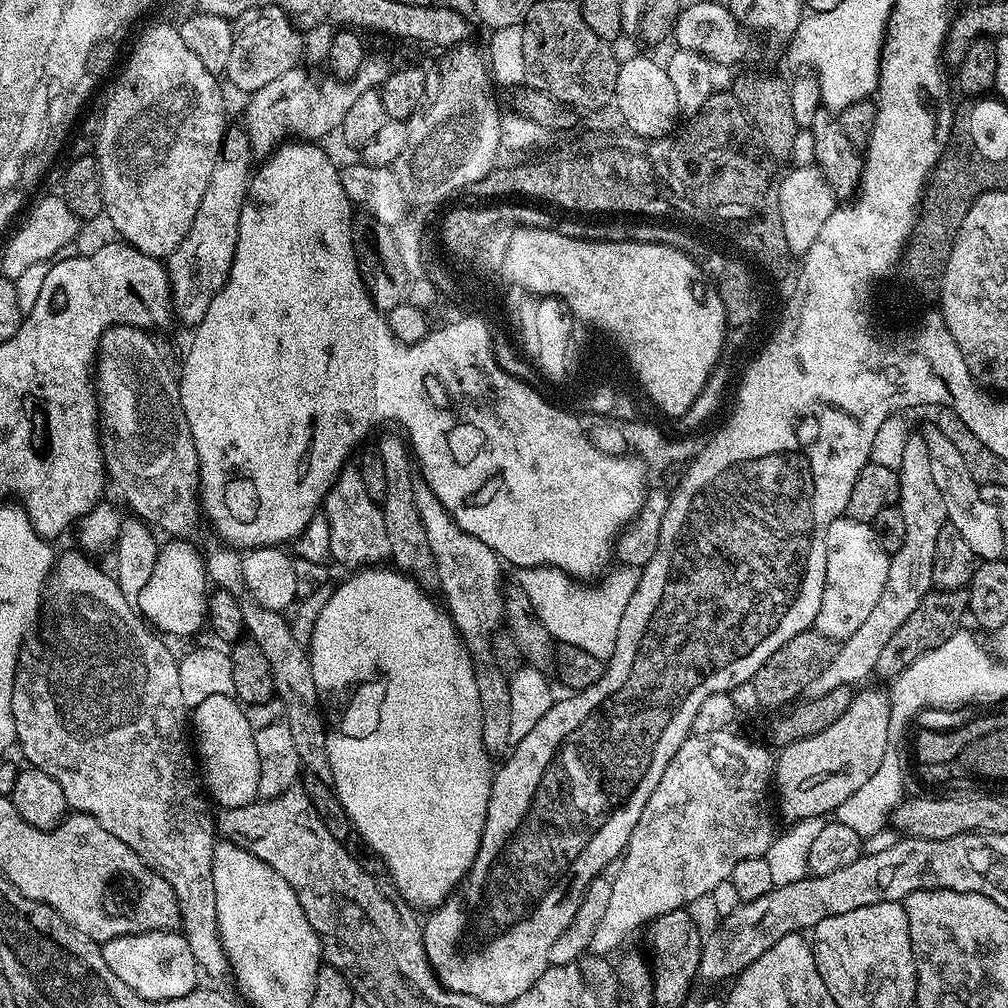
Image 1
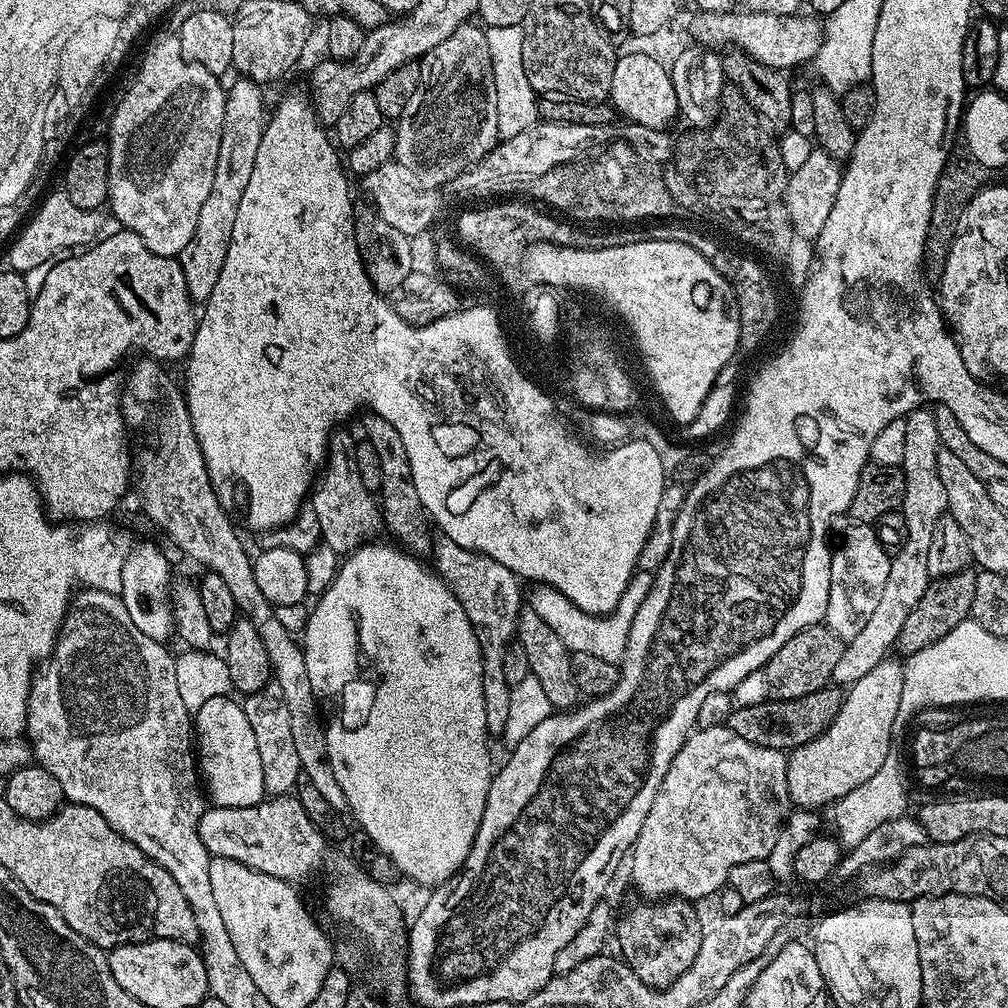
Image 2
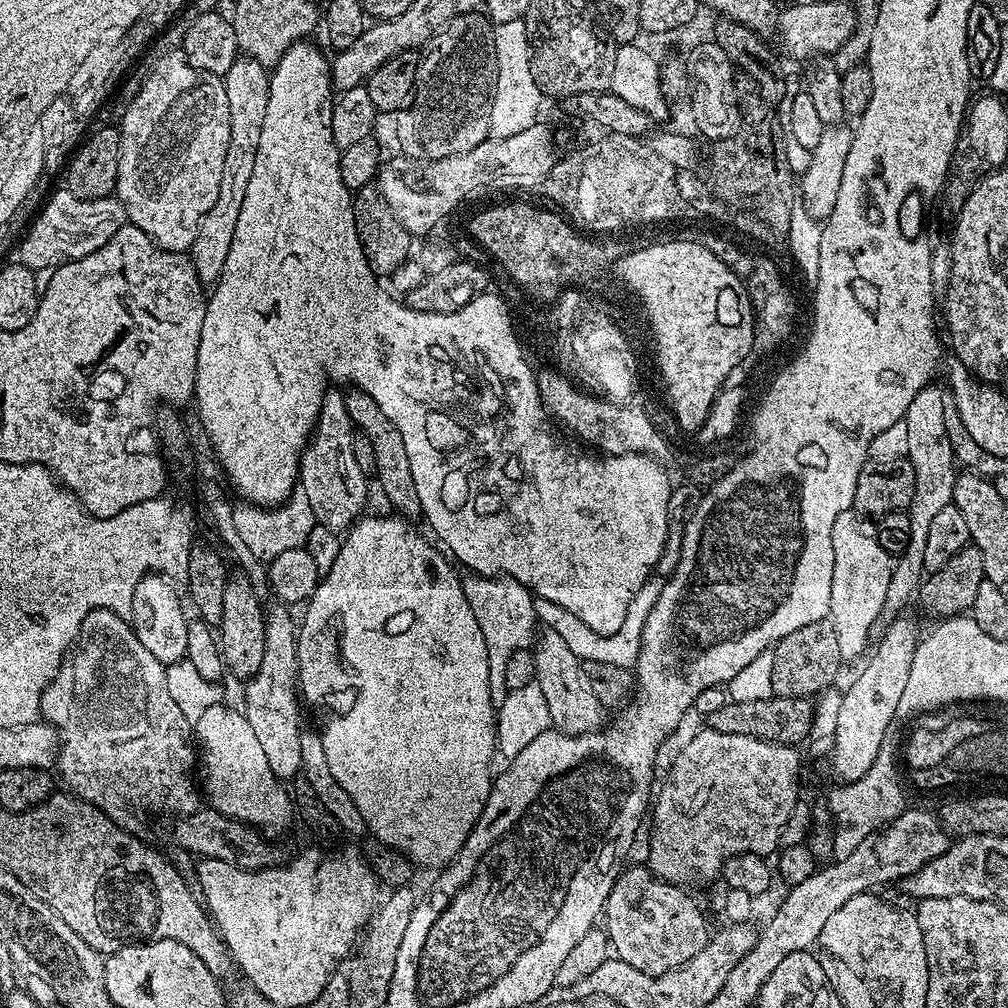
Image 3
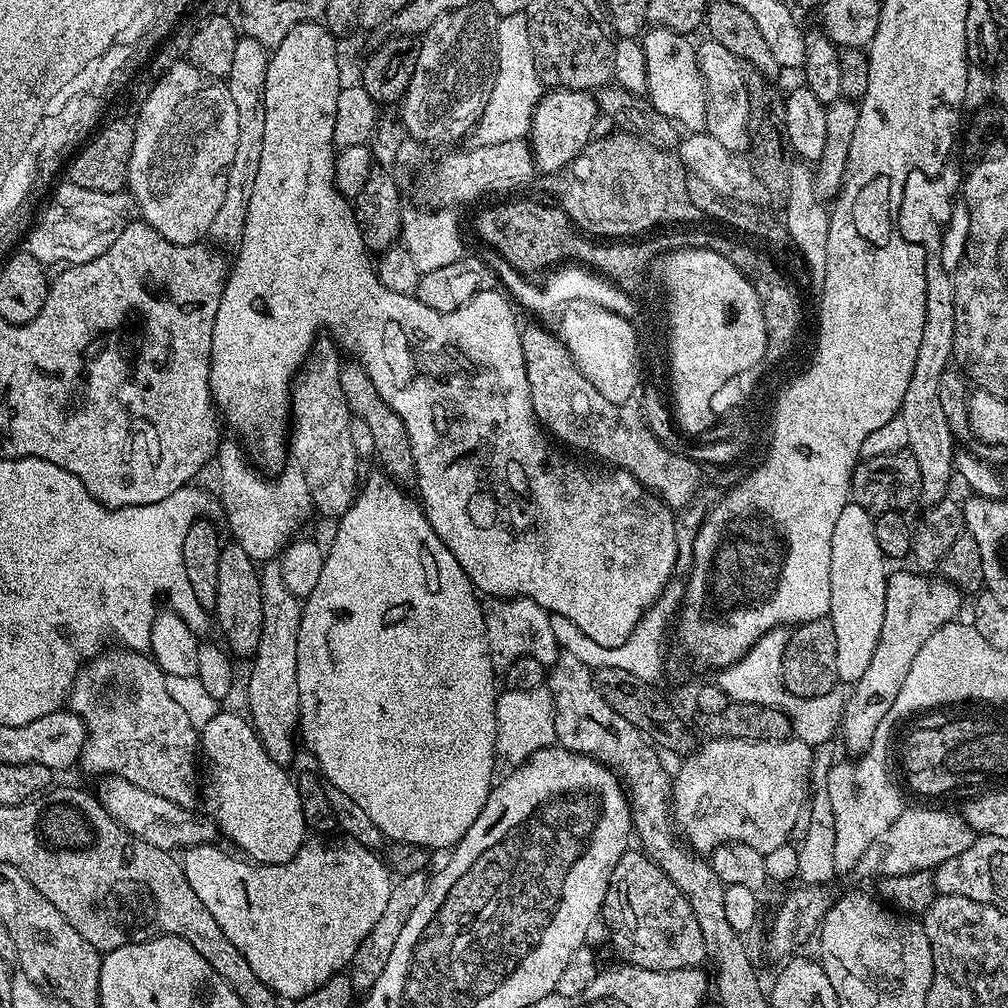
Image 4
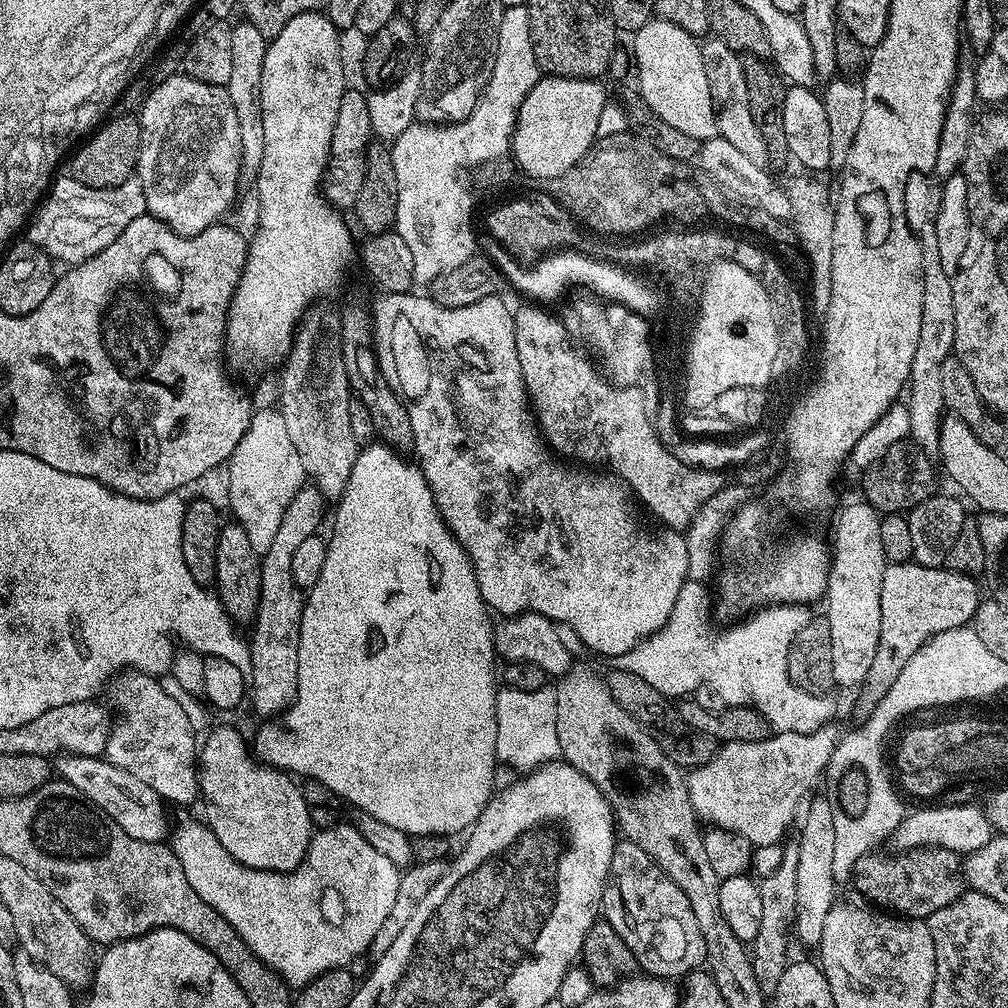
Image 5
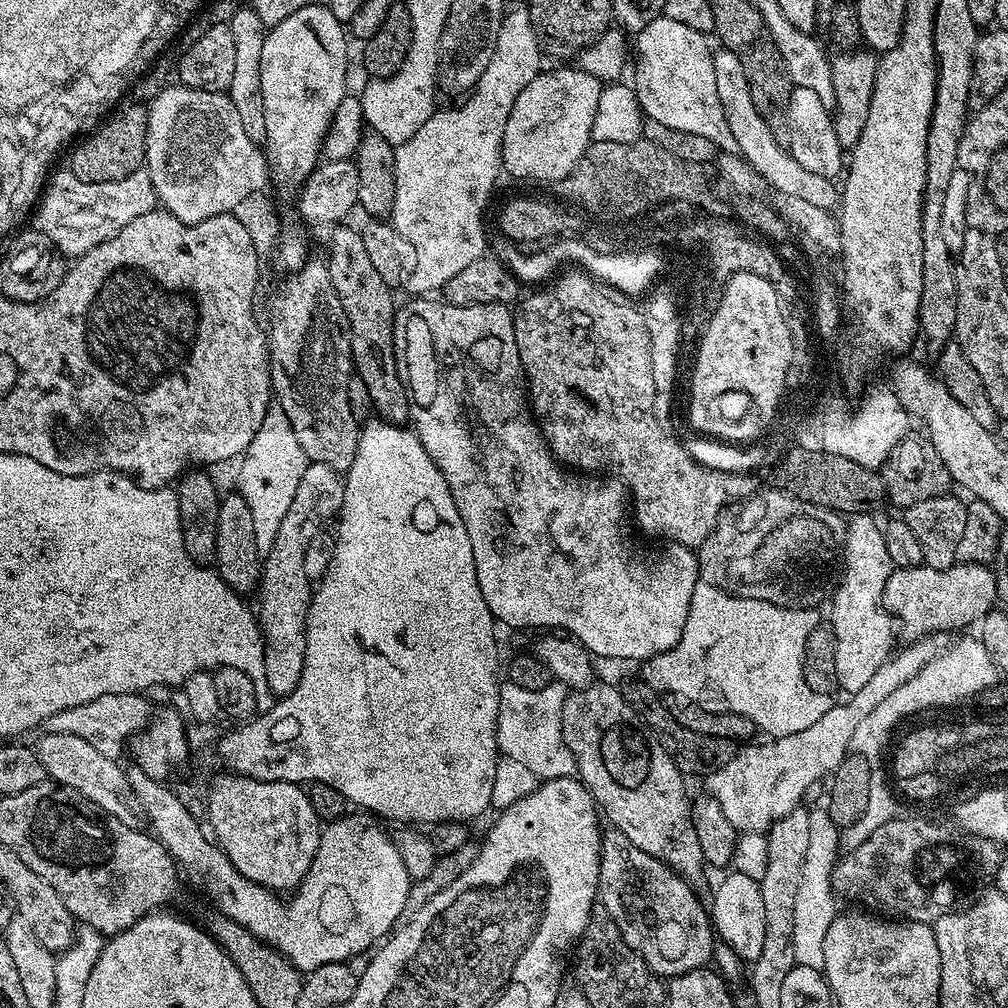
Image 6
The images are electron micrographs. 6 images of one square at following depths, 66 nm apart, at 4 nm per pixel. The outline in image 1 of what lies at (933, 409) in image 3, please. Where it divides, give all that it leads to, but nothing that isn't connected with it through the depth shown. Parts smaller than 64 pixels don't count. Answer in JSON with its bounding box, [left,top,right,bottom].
[806,435,948,696]

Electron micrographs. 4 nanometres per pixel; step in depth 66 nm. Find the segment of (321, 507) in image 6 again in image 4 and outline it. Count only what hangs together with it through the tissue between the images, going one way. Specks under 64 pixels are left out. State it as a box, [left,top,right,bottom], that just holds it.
[248,562,302,765]

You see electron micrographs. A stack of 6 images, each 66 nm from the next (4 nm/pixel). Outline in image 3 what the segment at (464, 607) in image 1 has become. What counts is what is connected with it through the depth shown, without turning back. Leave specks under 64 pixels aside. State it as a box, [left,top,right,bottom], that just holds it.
[463,574,538,705]

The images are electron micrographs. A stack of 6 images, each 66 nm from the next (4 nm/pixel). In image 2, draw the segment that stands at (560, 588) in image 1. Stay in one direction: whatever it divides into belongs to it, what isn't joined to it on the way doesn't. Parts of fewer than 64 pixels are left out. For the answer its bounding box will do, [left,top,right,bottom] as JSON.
[526,574,652,665]

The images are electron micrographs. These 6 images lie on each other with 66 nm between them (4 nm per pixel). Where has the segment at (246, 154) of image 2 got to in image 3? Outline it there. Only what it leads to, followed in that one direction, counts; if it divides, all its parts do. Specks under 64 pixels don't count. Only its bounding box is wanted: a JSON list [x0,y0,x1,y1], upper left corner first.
[190,58,269,285]

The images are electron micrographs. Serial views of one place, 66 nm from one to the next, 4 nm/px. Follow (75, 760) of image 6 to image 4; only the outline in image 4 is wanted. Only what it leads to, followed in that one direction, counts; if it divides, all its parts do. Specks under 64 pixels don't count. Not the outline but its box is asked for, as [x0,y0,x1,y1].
[94,776,218,852]

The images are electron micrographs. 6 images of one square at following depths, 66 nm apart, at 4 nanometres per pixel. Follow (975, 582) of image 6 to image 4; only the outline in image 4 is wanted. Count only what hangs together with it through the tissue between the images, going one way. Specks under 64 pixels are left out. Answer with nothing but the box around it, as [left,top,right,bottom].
[842,571,961,754]

